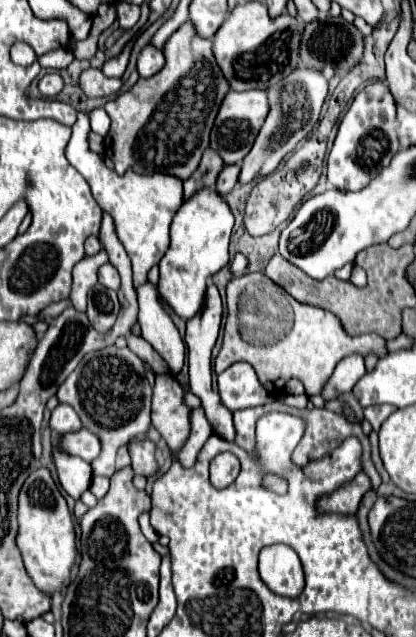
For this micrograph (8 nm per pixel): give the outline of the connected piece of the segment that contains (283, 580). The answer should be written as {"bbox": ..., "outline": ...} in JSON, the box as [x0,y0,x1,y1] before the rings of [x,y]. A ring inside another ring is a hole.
{"bbox":[258,544,304,598],"outline":[[[285,544],[264,547],[259,554],[258,571],[274,594],[296,598],[304,590],[301,561],[297,553]]]}

